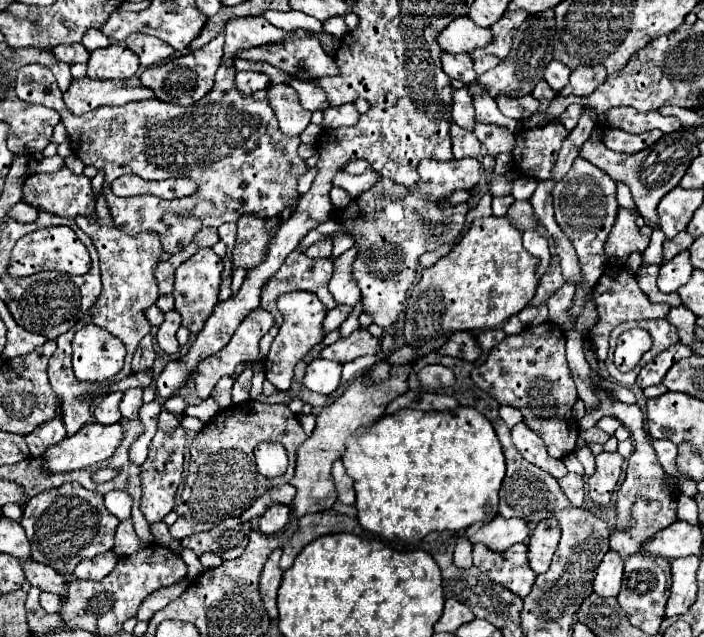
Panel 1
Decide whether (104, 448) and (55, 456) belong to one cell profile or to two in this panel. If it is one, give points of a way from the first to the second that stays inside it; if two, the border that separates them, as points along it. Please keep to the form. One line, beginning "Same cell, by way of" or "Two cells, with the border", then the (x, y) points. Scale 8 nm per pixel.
Same cell, by way of (80, 442)

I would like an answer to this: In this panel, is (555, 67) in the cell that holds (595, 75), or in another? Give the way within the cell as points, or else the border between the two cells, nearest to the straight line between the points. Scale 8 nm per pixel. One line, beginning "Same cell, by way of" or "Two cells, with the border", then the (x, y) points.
Two cells, with the border (557, 92), (563, 90), (563, 88), (569, 83), (569, 78), (572, 74), (572, 71)

